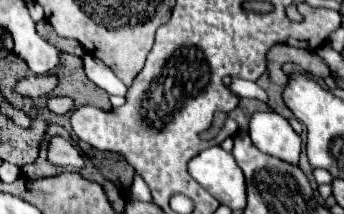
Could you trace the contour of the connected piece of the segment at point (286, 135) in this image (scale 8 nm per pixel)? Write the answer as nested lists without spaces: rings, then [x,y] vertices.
[[[257,112],[249,124],[249,136],[253,144],[269,156],[297,164],[301,154],[301,136],[291,124],[277,112]]]

